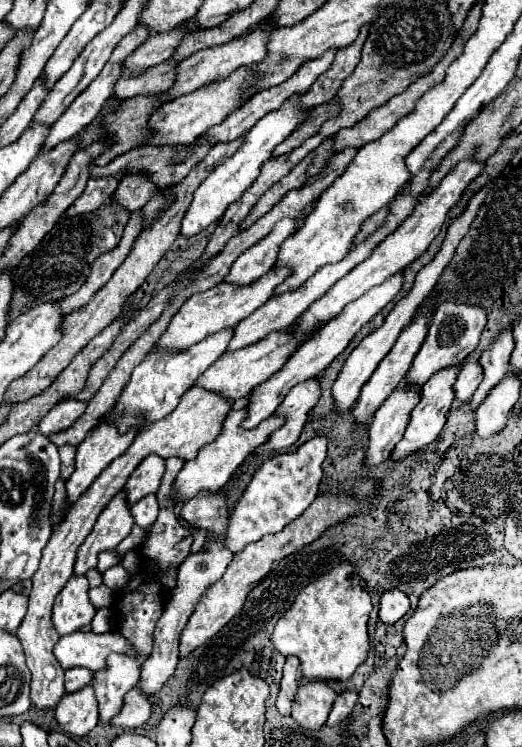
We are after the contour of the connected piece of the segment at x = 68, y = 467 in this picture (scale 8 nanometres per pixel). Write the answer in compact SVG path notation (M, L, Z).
M63 445L58 448L61 460L60 478L69 479L73 470L75 470L76 447L71 445Z

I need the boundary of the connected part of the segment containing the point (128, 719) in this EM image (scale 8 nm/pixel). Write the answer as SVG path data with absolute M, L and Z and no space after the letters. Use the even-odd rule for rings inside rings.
M134 687L126 693L124 705L122 705L120 713L110 721L110 725L122 727L122 729L136 729L136 727L142 727L148 721L150 713L152 713L150 701L146 697L142 697L138 687Z

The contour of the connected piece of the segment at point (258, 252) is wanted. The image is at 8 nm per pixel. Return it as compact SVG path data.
M278 221L270 237L264 237L258 245L254 245L254 249L248 249L246 253L242 253L242 257L238 257L238 261L234 261L230 273L224 277L222 283L242 287L260 279L266 271L274 267L278 247L290 233L294 233L294 221Z

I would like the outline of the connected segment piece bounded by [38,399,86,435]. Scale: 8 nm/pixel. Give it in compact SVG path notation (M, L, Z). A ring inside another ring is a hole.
M62 399L40 421L38 429L44 435L52 435L52 433L64 431L64 429L68 429L84 413L84 409L86 409L86 403L82 403L78 399Z

